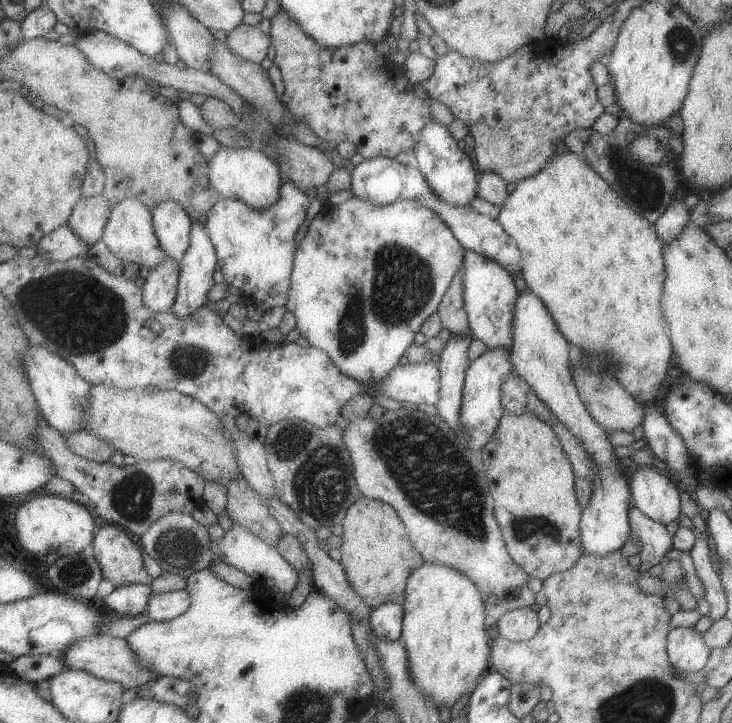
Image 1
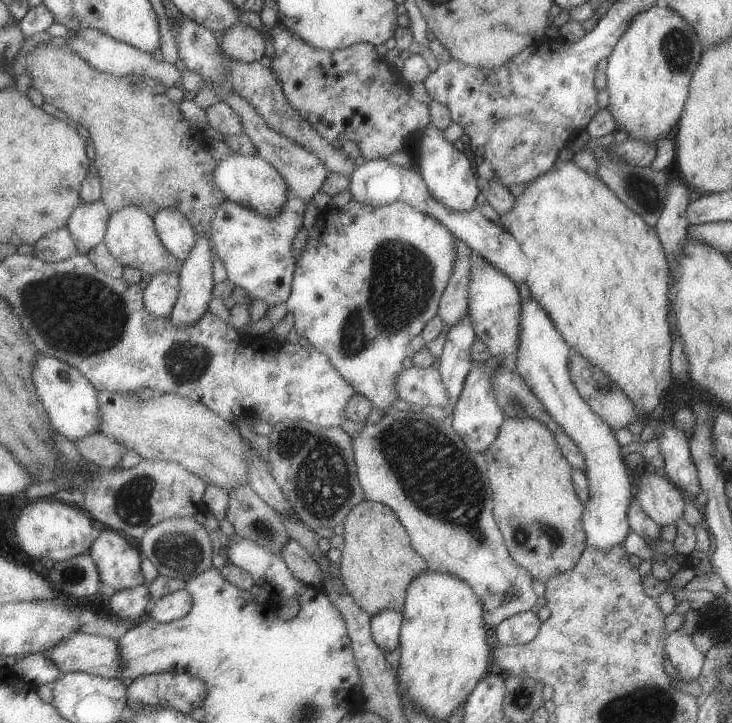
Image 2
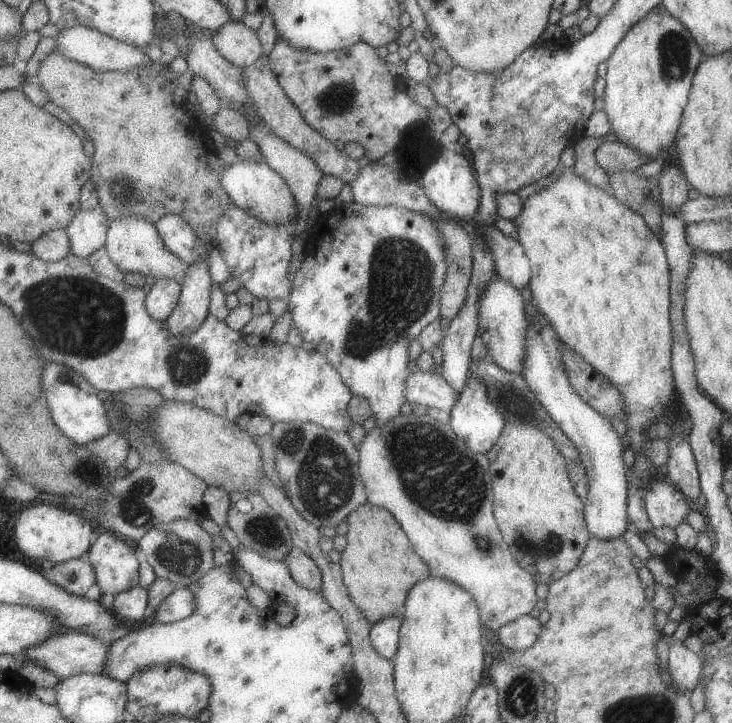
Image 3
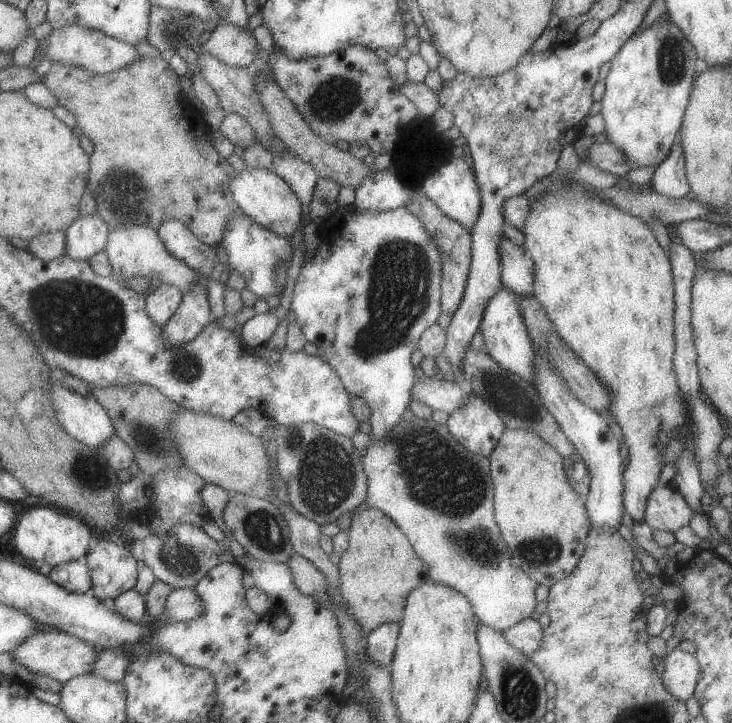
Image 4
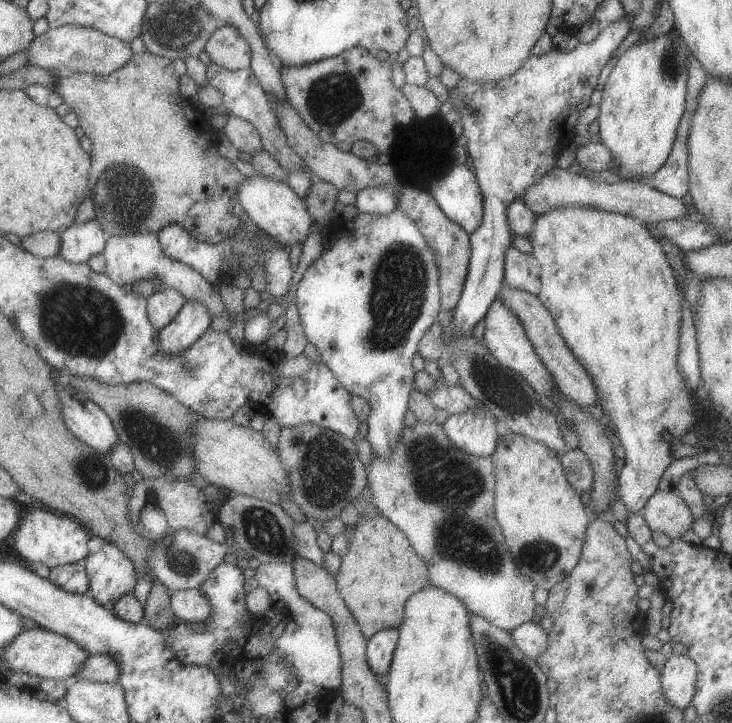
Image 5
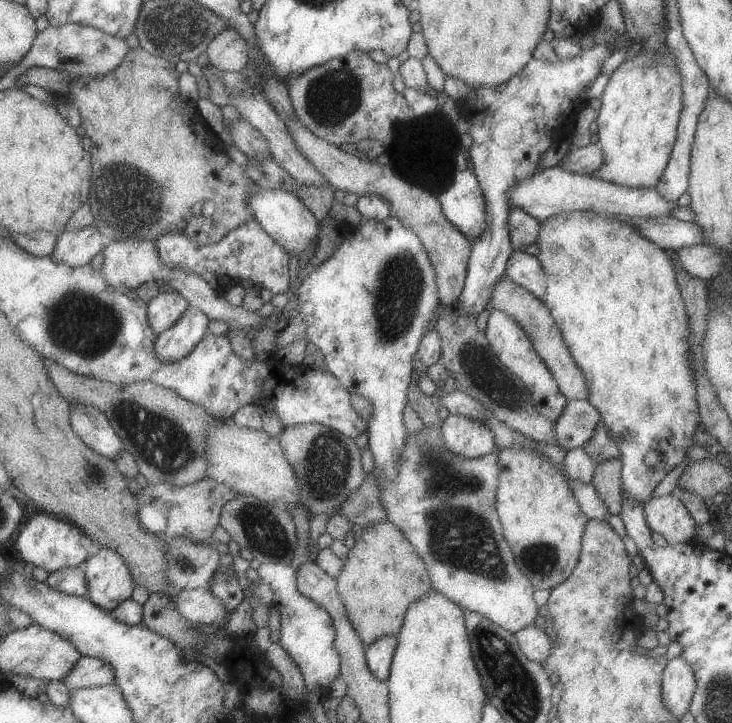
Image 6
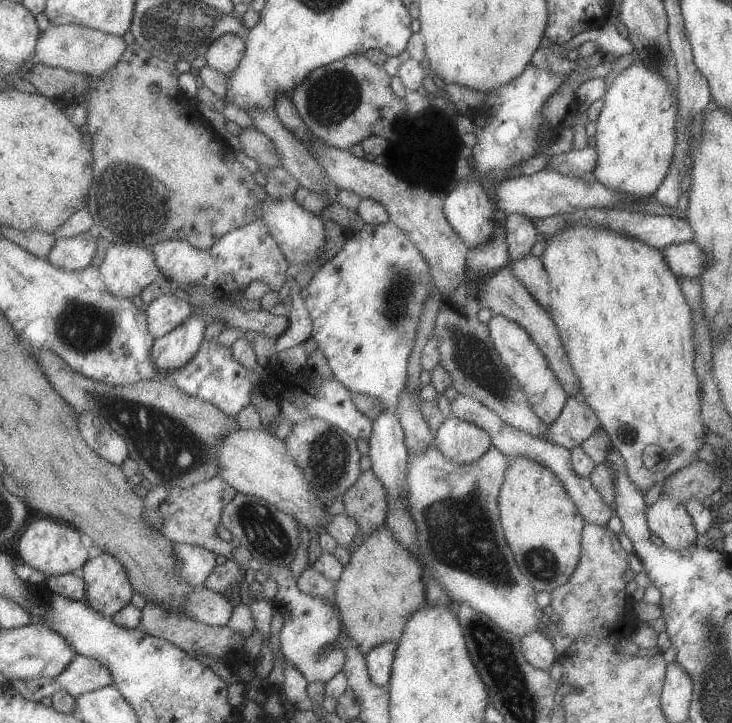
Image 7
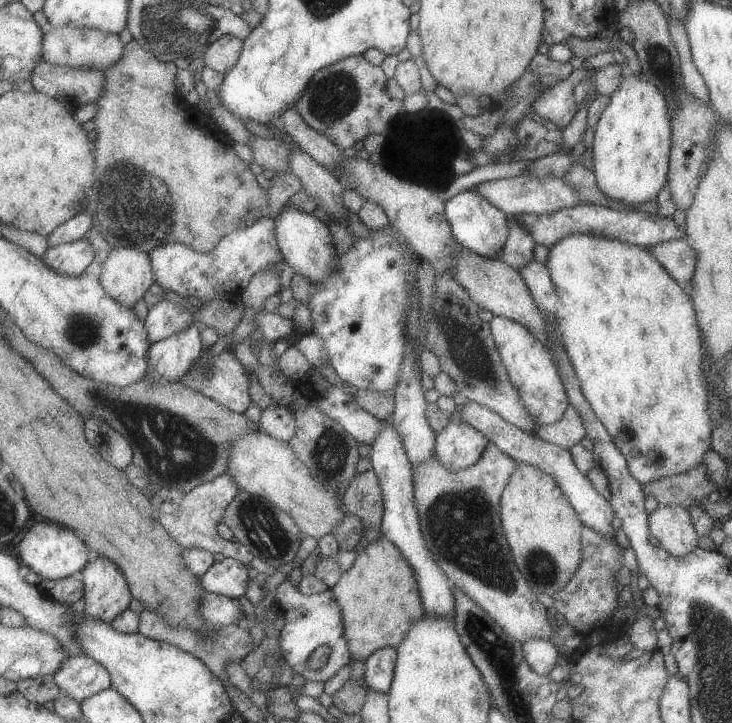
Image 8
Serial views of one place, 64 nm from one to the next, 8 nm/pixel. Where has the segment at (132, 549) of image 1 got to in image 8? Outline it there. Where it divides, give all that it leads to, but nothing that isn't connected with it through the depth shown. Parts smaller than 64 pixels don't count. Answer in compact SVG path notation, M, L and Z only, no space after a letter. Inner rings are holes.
M97 558L79 572L79 578L85 588L83 614L87 618L111 624L117 614L127 610L131 602L131 592L121 572L109 560Z

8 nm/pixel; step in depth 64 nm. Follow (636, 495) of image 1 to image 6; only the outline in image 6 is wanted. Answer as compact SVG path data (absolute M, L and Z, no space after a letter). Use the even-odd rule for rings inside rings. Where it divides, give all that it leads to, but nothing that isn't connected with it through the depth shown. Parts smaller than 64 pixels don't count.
M677 494L653 496L643 504L643 516L647 526L653 532L661 534L669 546L691 542L691 538L697 538L695 520L677 498Z

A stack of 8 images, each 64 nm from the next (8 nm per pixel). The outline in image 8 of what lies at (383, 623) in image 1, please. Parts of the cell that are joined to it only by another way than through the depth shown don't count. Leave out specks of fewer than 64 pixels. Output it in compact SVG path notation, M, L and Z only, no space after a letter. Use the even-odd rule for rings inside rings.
M383 648L373 652L365 662L365 674L363 682L369 690L377 694L387 694L393 682L393 670L395 670L395 660L397 660L397 650L395 648Z

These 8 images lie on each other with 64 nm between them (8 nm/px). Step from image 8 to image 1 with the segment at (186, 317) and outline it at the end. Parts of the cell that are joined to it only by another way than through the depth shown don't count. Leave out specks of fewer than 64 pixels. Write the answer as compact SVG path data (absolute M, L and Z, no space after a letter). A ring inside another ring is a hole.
M165 258L157 264L157 268L149 270L149 276L143 286L143 306L163 314L169 312L177 298L179 286L179 262L173 258Z

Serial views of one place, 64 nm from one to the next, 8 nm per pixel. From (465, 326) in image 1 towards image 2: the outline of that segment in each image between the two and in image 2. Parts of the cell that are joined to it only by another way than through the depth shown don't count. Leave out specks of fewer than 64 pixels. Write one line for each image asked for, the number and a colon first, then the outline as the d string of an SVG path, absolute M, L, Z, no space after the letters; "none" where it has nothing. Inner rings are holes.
2: M453 236L453 242L455 242L455 262L453 262L449 282L441 294L439 312L437 312L437 316L447 326L457 324L469 312L467 296L469 296L469 274L471 274L473 250L467 248L467 244L463 244L463 240L459 240L455 236Z

